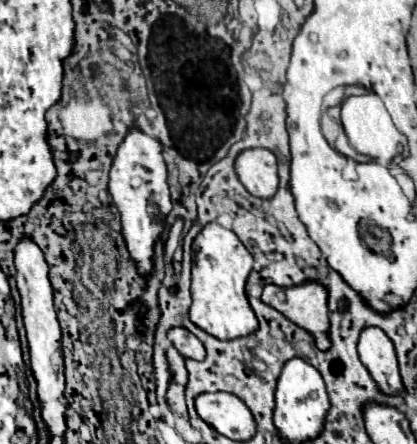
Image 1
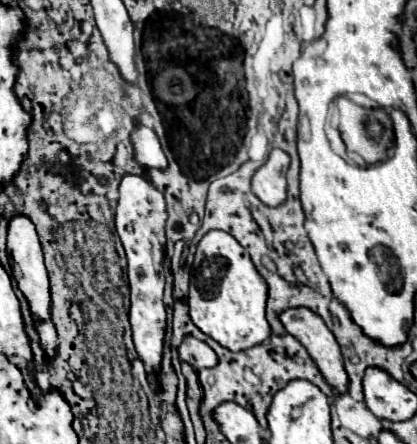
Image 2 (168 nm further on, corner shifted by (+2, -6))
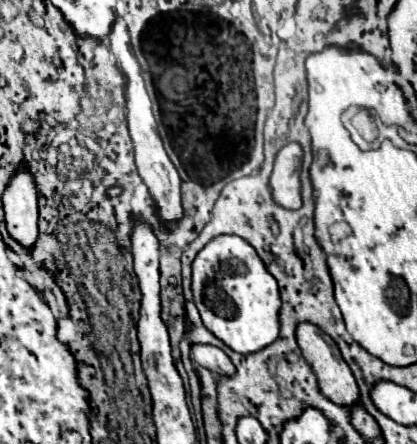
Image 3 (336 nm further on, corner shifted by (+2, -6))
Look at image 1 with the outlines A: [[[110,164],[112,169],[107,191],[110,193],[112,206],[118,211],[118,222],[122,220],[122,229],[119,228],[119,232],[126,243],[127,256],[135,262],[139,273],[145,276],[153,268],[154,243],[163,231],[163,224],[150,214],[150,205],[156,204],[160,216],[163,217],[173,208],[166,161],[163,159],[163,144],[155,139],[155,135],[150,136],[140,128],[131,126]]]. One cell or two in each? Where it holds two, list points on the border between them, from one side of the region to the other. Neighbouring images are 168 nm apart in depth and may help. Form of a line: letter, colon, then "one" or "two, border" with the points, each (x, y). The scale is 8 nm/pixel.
A: one

